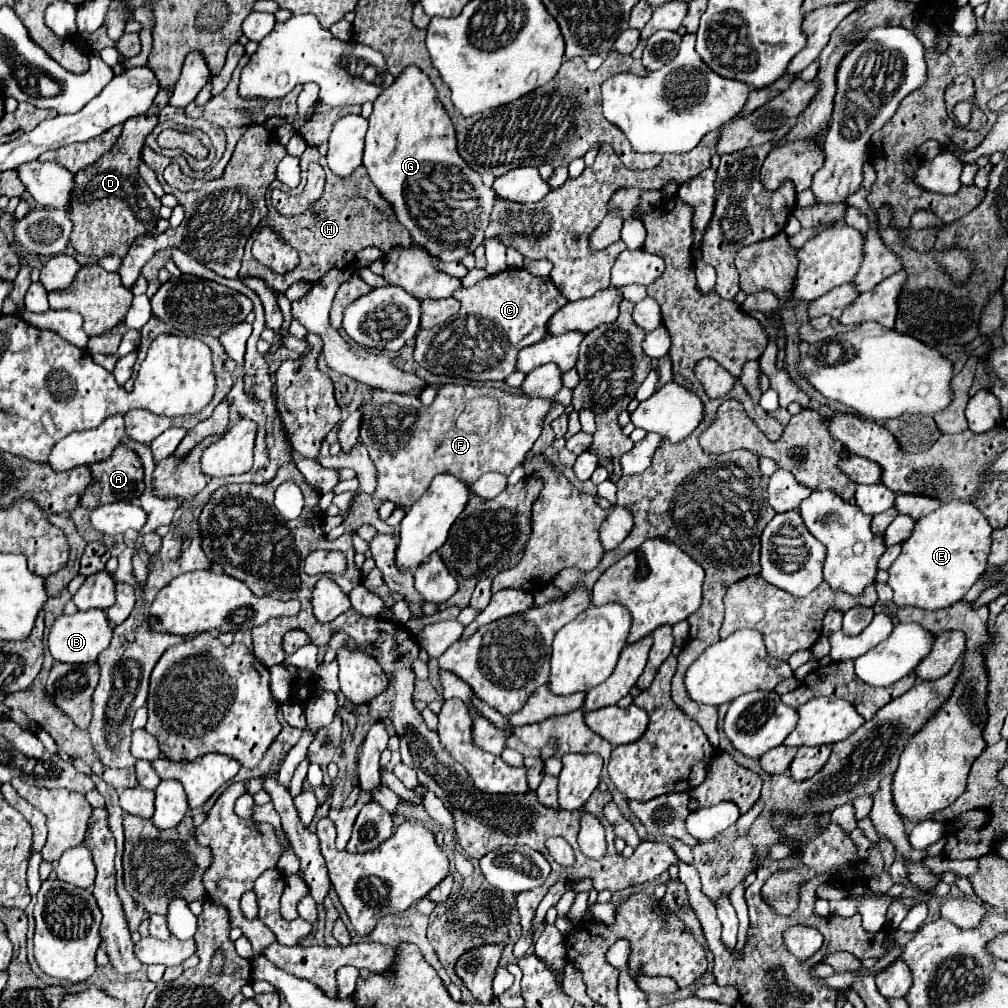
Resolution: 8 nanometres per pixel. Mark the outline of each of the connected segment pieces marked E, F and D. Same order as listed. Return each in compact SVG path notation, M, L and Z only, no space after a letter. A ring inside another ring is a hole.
M952 500L914 524L912 536L902 544L902 552L888 570L888 584L894 590L892 602L924 610L940 610L956 604L986 570L992 544L992 526L982 512L966 502Z
M552 362L544 364L524 378L520 386L522 394L518 396L502 390L446 384L438 388L430 408L422 406L420 398L410 394L392 394L384 390L368 394L360 406L360 442L378 466L376 500L412 506L428 490L436 474L454 474L468 484L476 482L486 472L508 476L522 464L524 456L538 440L544 416L552 406L546 398L552 398L562 388L560 376L562 372L558 366Z
M160 88L150 110L124 124L124 130L116 140L116 144L112 146L112 150L108 150L102 158L98 158L88 168L74 174L74 194L70 198L68 216L74 224L70 244L76 248L76 252L84 256L96 256L96 258L108 254L122 258L126 256L126 250L132 246L136 238L156 234L156 222L160 220L158 214L160 200L140 178L138 164L140 164L140 152L144 140L158 124L158 112L168 104L168 100L170 94L164 88ZM132 200L136 200L136 208L134 204L130 206Z

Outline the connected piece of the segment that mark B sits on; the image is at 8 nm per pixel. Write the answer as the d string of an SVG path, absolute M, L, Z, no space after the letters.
M92 608L86 612L76 612L74 616L60 616L48 634L48 650L56 662L64 664L88 664L96 662L102 650L108 648L112 638L112 624L106 618L104 610Z

